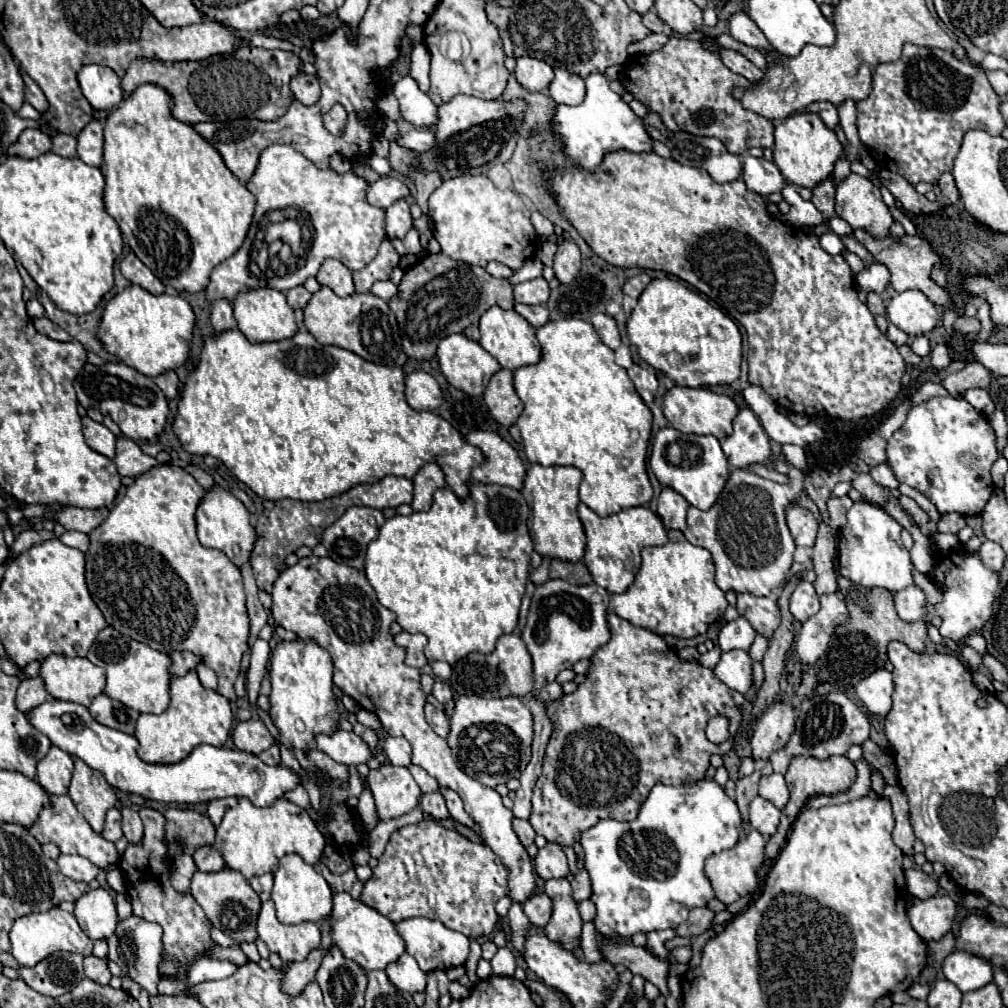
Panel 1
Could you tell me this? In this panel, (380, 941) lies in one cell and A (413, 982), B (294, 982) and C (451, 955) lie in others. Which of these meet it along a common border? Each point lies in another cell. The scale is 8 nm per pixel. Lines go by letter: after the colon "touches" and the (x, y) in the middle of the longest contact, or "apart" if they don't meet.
A: touches (394, 960)
B: touches (329, 931)
C: touches (400, 937)

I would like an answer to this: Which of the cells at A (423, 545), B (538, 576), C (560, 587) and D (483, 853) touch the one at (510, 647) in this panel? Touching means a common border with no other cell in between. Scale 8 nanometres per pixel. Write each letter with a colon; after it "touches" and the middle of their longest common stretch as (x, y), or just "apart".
A: touches (484, 652)
B: apart
C: touches (531, 659)
D: apart

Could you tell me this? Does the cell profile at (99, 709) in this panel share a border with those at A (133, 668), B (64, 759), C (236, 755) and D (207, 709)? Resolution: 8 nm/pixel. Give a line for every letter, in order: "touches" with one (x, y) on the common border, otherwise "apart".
A: touches (121, 702)
B: apart
C: touches (107, 726)
D: touches (135, 723)

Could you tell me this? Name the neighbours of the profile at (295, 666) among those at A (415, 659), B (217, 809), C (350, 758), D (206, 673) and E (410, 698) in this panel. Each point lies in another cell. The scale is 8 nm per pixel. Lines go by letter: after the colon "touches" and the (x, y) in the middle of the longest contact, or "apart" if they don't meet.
A: apart
B: apart
C: touches (324, 733)
D: apart
E: touches (325, 650)

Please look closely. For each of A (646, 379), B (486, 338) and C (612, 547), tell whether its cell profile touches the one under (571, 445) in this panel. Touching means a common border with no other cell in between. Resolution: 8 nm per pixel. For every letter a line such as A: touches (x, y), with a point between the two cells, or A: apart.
A: touches (635, 389)
B: touches (540, 353)
C: touches (612, 512)

